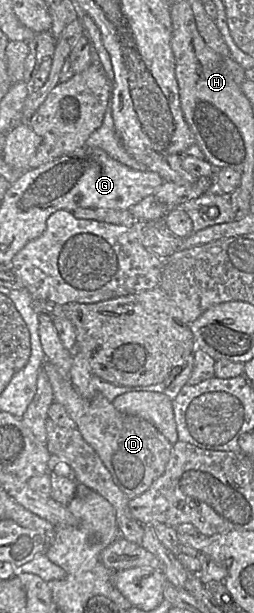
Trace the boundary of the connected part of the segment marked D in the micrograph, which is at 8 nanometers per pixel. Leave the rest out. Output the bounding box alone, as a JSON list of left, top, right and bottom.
[42,362,173,500]

